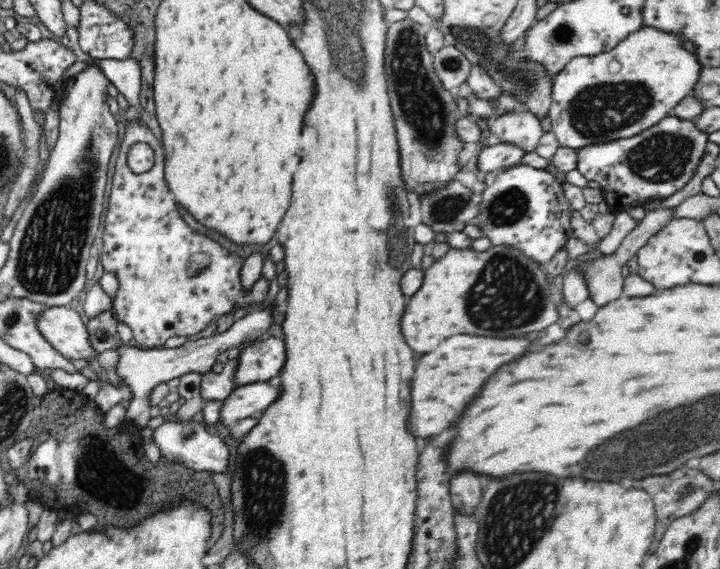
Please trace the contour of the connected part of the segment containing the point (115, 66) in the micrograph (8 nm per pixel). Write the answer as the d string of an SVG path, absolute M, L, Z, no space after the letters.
M88 58L89 68L97 68L117 90L124 94L128 103L137 106L140 92L140 69L135 60L114 60L101 58Z

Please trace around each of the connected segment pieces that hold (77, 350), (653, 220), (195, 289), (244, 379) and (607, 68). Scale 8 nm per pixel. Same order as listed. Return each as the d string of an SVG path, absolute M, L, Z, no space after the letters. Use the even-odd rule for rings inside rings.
M70 306L42 309L37 314L35 322L42 338L68 360L88 361L98 356L88 342L88 331L80 319L80 313Z
M656 209L649 210L644 215L639 226L630 231L629 234L624 236L624 240L620 242L620 246L612 252L612 254L602 254L596 256L596 258L590 258L586 262L580 262L575 268L581 277L584 279L586 285L586 291L590 295L590 300L598 307L610 302L610 300L618 300L623 297L623 278L622 268L638 253L638 249L642 248L648 238L652 234L656 234L656 231L660 230L664 224L666 224L671 218L671 212L673 209Z
M131 119L127 122L124 128L124 136L122 138L122 142L120 143L120 147L118 150L118 156L116 156L116 163L114 166L114 174L111 176L111 190L110 195L108 197L108 211L104 217L104 231L102 232L102 254L100 254L100 264L102 265L102 270L106 274L114 274L116 276L116 280L118 280L118 291L114 298L112 298L111 303L111 312L113 313L114 320L120 324L126 324L130 330L133 332L133 338L136 340L137 344L141 344L142 346L149 348L161 348L168 340L168 338L172 338L172 336L193 336L198 334L201 330L204 330L210 324L210 320L214 318L214 316L218 316L218 314L224 314L234 306L234 304L245 304L246 309L250 303L259 303L264 302L267 292L268 292L268 281L261 277L255 284L253 289L245 294L241 290L240 285L240 269L243 266L243 262L238 258L237 255L230 254L228 250L223 249L219 246L218 243L209 240L208 238L199 236L194 234L186 226L182 218L180 217L180 210L176 207L177 204L171 199L169 190L167 189L166 183L164 182L163 172L164 172L164 151L162 148L161 140L156 137L154 131L148 127L148 125L142 119ZM133 142L144 142L150 147L152 147L155 162L152 165L150 170L143 172L142 174L136 174L132 172L127 165L126 157L130 144Z
M263 337L239 350L236 369L232 375L235 388L256 382L267 382L284 368L284 341L276 337Z
M642 28L630 34L604 54L573 58L554 78L551 84L551 103L547 112L560 147L576 150L589 144L617 138L628 138L654 126L662 117L671 114L686 92L698 80L698 62L686 49L680 47L681 38L652 28Z

